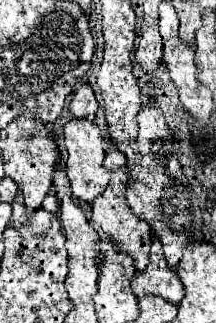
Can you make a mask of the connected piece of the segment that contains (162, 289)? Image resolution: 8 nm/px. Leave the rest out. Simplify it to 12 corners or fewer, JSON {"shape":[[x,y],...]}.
{"shape":[[161,241],[151,243],[149,265],[131,279],[133,293],[183,299],[183,285],[167,265]]}

